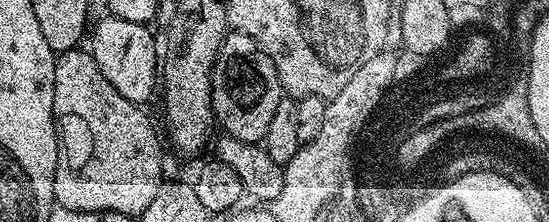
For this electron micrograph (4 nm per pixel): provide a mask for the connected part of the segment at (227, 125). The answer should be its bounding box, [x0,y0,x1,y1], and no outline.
[211,31,285,144]

